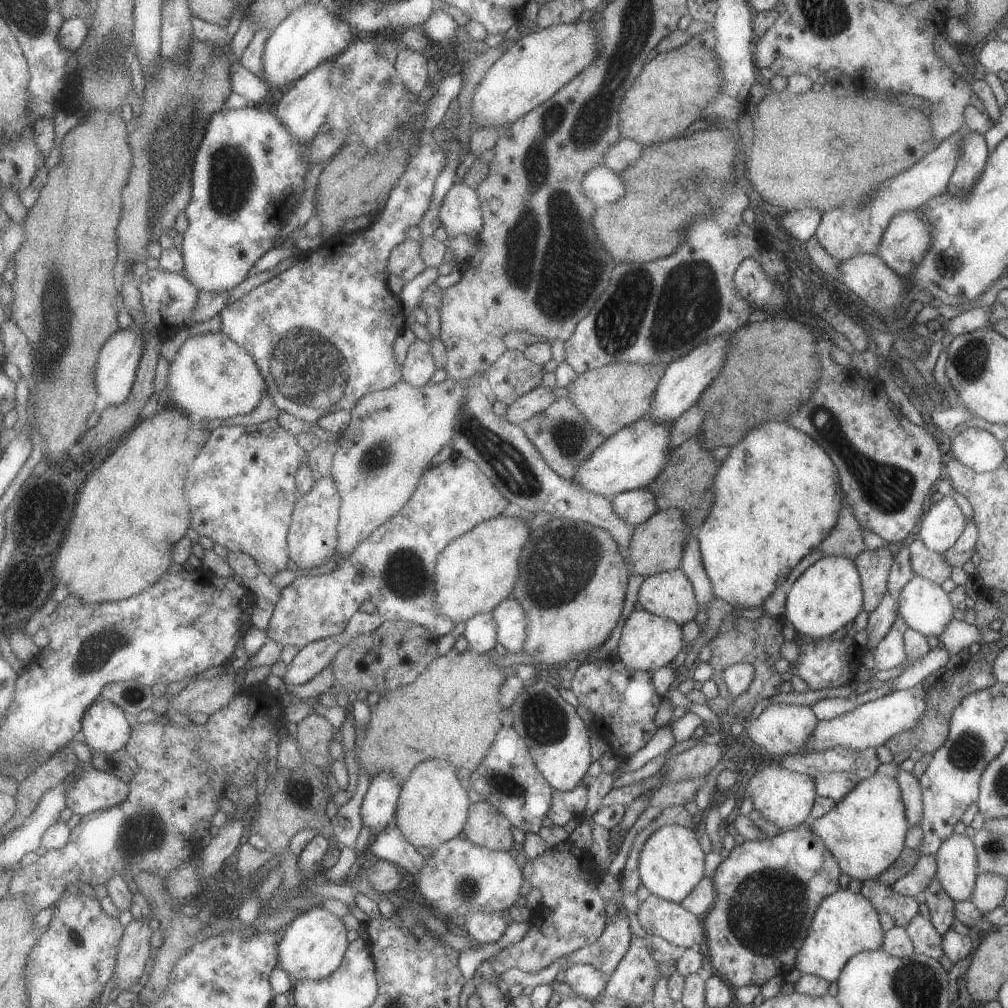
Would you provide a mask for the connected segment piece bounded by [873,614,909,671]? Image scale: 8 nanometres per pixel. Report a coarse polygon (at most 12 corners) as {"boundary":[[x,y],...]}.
{"boundary":[[898,614],[874,649],[875,671],[906,662],[908,627]]}

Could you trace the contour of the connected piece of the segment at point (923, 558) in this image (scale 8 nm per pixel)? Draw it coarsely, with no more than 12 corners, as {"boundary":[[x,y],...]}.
{"boundary":[[915,538],[910,550],[916,575],[939,585],[951,578],[942,554]]}

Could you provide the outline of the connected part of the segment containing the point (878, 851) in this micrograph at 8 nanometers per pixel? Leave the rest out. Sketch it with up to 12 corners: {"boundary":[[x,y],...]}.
{"boundary":[[861,779],[804,825],[851,881],[880,878],[910,826],[898,782]]}

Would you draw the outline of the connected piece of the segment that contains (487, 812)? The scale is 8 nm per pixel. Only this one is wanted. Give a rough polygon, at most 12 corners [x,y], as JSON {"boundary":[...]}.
{"boundary":[[484,800],[472,805],[465,834],[480,846],[519,847],[512,820]]}

